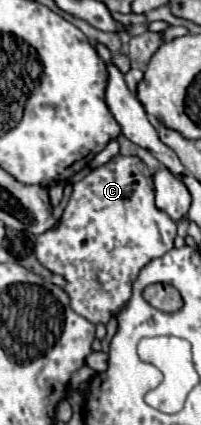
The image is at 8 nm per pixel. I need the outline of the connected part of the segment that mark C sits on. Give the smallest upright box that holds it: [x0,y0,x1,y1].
[34,155,176,323]

